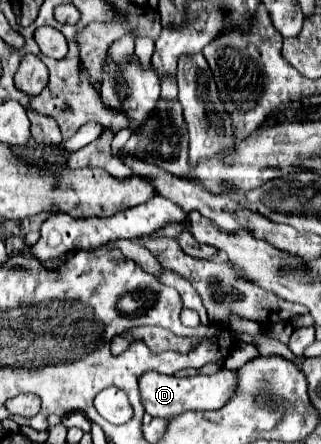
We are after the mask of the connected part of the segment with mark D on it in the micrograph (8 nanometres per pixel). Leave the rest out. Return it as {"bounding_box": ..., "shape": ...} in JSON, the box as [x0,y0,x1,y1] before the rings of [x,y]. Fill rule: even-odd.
{"bounding_box":[140,369,234,417],"shape":[[[228,369],[216,373],[216,375],[194,375],[194,377],[176,377],[176,375],[162,375],[156,371],[146,371],[140,379],[140,397],[144,411],[150,413],[152,417],[176,417],[186,411],[210,411],[210,409],[220,409],[232,395],[234,391],[234,373]]]}

